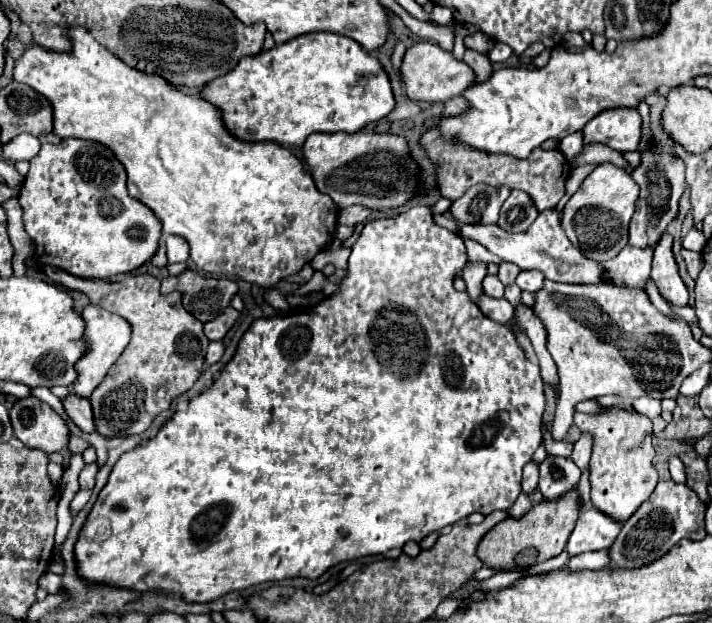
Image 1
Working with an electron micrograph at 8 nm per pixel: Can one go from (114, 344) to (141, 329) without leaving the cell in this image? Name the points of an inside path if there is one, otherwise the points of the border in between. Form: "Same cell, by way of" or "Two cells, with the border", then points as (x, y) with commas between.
Two cells, with the border (89, 399), (90, 394), (92, 394), (96, 386), (102, 383), (108, 370), (120, 358), (131, 340), (131, 326), (127, 320), (91, 303)

